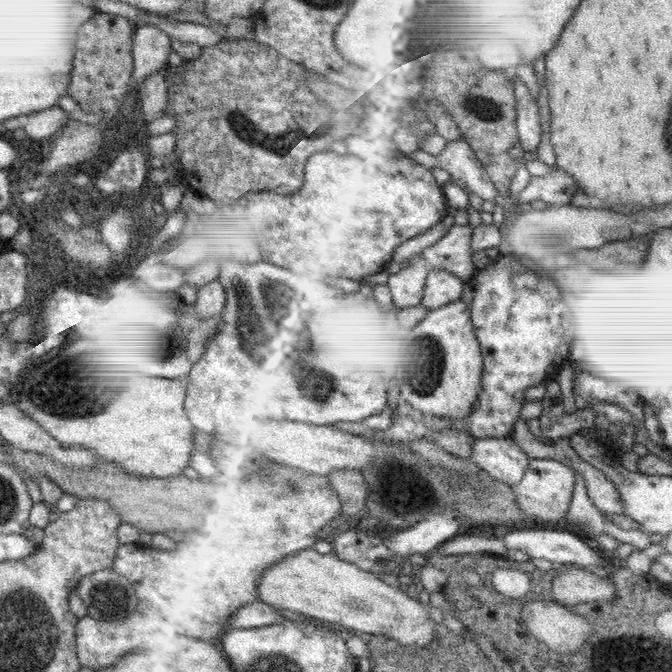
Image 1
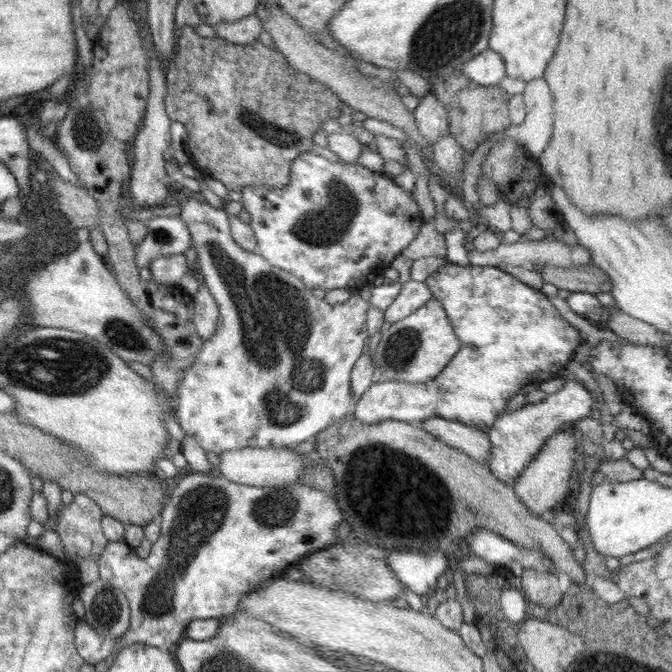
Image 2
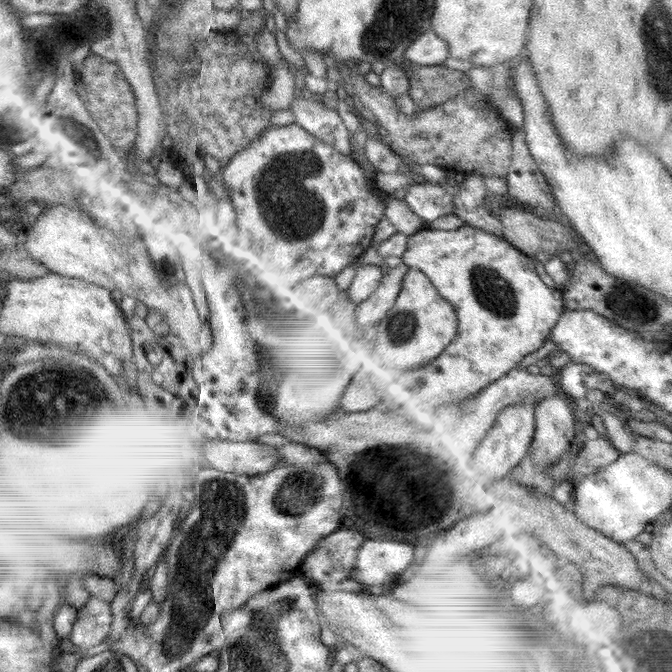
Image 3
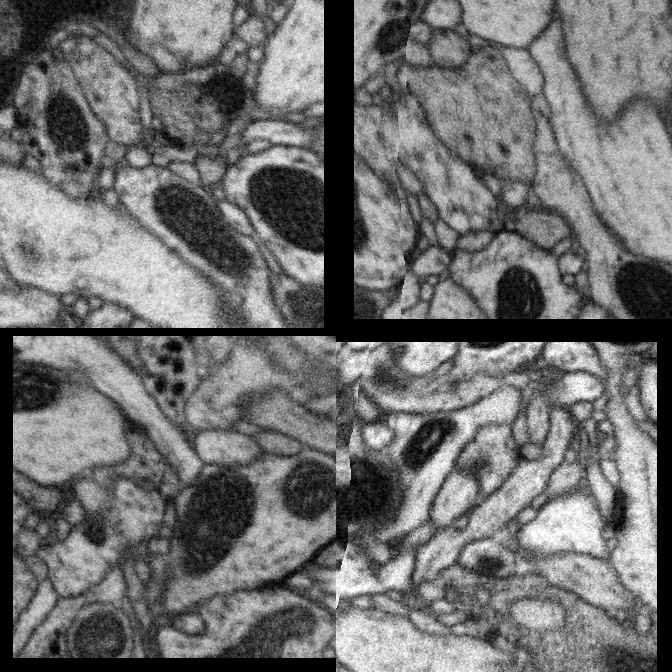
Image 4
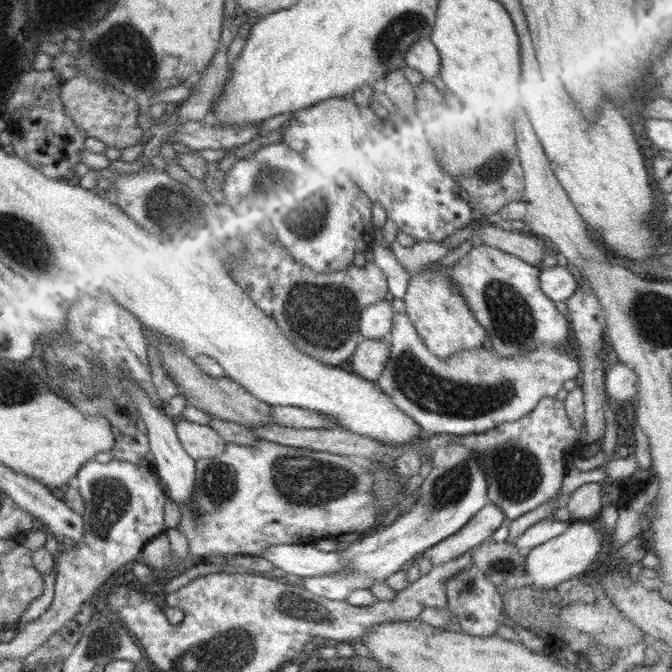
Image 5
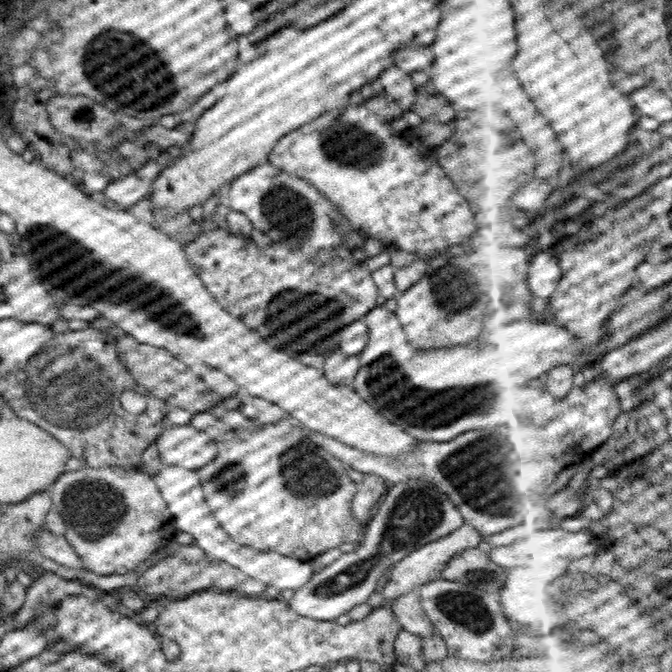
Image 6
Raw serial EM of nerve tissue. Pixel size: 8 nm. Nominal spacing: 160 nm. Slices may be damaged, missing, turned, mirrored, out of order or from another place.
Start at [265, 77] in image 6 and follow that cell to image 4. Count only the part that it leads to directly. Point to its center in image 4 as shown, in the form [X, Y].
[372, 5]

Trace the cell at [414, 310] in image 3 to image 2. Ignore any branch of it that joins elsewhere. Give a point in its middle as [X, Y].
[413, 347]

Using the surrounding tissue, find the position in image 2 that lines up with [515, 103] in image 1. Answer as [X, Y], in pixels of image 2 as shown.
[510, 118]

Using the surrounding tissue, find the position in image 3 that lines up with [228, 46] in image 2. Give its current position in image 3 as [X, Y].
[231, 14]

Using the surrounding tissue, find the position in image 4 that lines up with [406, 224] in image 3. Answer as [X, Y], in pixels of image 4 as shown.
[451, 242]

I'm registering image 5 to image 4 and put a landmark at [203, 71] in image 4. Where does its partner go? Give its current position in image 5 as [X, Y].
[200, 59]

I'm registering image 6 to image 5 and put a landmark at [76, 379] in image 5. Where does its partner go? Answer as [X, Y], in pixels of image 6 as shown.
[70, 401]

